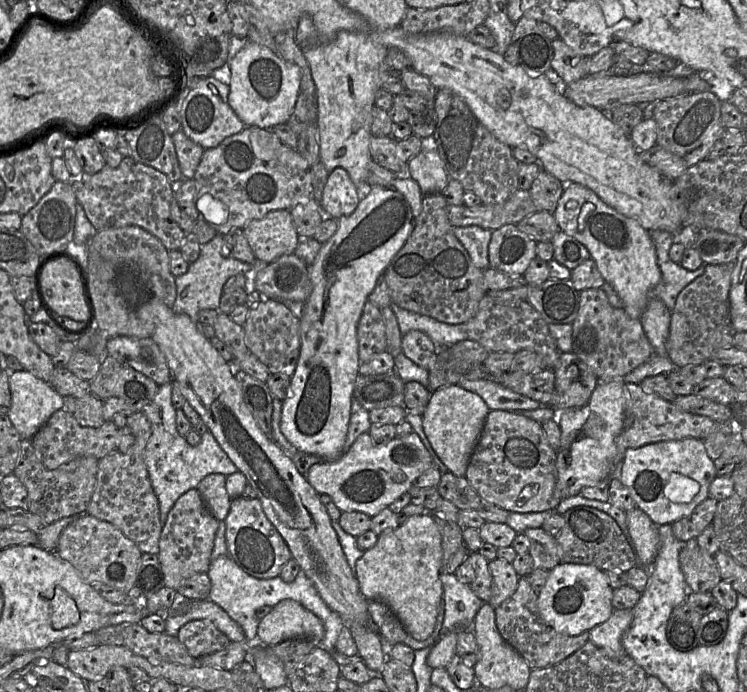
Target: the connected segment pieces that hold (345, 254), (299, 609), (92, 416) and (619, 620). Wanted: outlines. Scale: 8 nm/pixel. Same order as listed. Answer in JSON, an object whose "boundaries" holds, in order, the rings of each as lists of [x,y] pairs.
{"boundaries":[[[[396,177],[388,185],[368,187],[355,211],[338,220],[338,230],[322,245],[309,267],[312,289],[300,318],[300,355],[287,397],[283,400],[280,421],[282,434],[298,451],[318,455],[325,461],[335,461],[341,457],[360,367],[357,325],[378,279],[412,233],[415,220],[422,210],[423,197],[418,183],[412,178]]],[[[292,599],[272,607],[258,625],[258,641],[271,646],[294,638],[309,639],[317,645],[324,634],[321,619]]],[[[92,393],[83,397],[65,396],[62,410],[70,413],[83,427],[100,427],[104,422],[103,401]]],[[[615,609],[606,622],[590,630],[590,641],[611,657],[624,657],[627,653],[623,648],[622,638],[632,620],[632,609]]]]}

